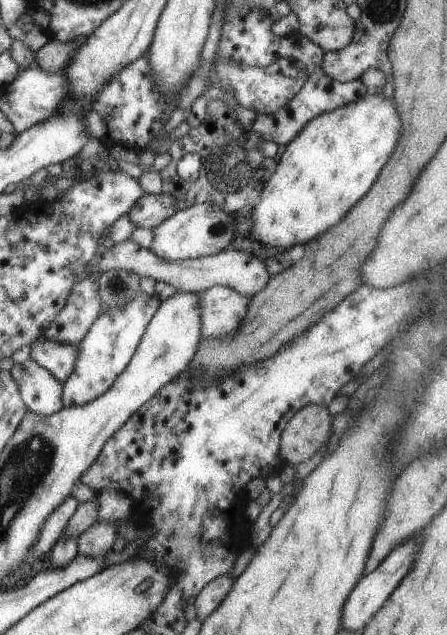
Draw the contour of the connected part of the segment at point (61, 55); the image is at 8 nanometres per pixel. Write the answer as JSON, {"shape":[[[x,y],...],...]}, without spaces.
{"shape":[[[79,35],[73,41],[64,43],[48,39],[42,47],[34,52],[34,65],[45,72],[57,72],[61,70],[69,60],[69,57],[76,51],[76,48],[84,43],[86,37]]]}

